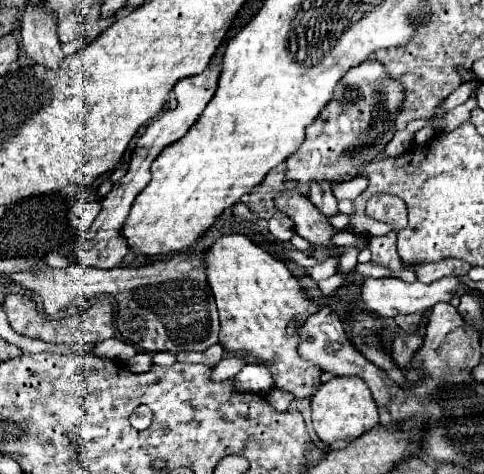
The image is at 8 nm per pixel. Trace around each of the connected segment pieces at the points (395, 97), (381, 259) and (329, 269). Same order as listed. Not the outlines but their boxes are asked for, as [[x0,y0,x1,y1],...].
[[285,59,403,185],[369,231,403,271],[310,256,337,283]]

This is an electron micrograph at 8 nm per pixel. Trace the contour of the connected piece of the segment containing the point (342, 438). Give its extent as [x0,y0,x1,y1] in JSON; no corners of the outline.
[311,375,379,445]

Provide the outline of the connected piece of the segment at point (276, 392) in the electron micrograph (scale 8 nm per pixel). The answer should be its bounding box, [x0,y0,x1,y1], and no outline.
[266,388,294,411]

